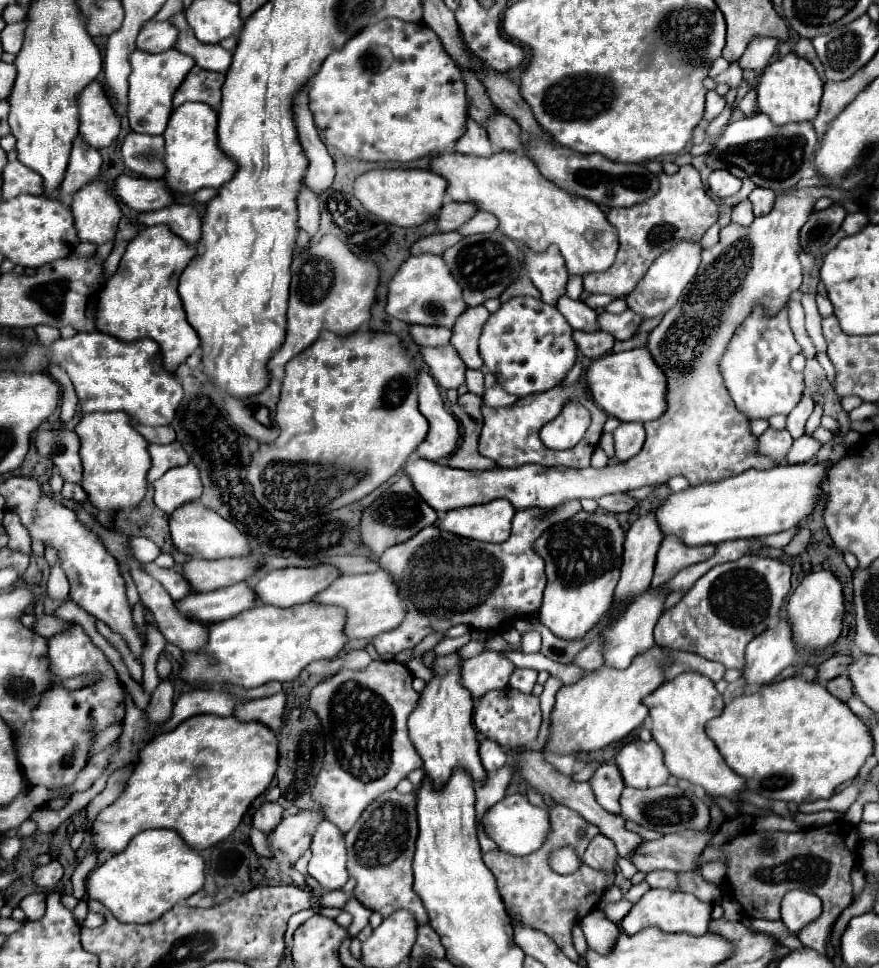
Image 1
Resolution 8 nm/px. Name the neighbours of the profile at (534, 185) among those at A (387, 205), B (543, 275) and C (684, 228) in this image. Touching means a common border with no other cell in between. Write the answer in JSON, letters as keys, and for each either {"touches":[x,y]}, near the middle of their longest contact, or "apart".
{"A":{"touches":[444,179]},"B":{"touches":[547,249]},"C":{"touches":[616,250]}}

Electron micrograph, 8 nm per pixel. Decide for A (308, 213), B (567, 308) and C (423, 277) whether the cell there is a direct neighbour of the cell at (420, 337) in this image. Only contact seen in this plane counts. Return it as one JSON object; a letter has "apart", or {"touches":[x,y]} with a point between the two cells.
{"A":"apart","B":"apart","C":{"touches":[431,325]}}

